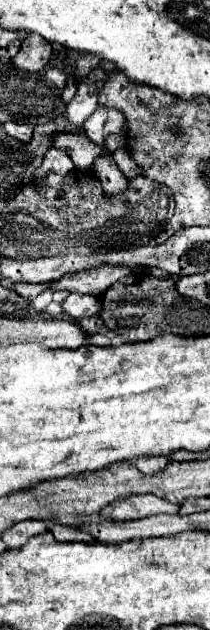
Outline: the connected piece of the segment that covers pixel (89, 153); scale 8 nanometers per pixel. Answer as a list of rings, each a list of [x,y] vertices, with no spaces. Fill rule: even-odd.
[[[58,133],[54,135],[54,147],[66,149],[76,165],[76,169],[80,171],[88,171],[96,157],[104,155],[104,149],[96,143],[92,143],[86,135],[78,135],[78,133]]]

